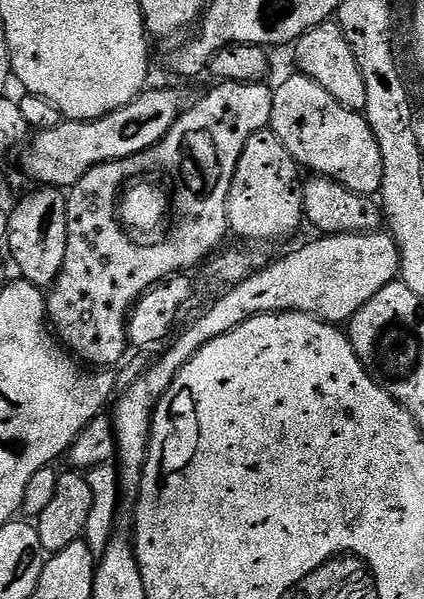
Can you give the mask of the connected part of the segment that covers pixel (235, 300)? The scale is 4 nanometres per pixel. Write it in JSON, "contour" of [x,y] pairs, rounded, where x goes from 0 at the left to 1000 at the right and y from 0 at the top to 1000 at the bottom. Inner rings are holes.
{"contour":[[[908,384],[858,386],[851,392],[759,392],[743,406],[722,406],[630,446],[611,444],[575,469],[535,477],[526,484],[533,487],[479,526],[462,528],[448,548],[403,579],[288,661],[276,661],[264,705],[285,825],[323,828],[354,748],[354,703],[368,676],[406,643],[415,623],[425,623],[432,609],[491,576],[491,569],[557,549],[599,526],[649,526],[663,519],[743,526],[790,543],[823,541],[830,528],[868,509],[906,476],[941,464],[946,442],[929,394]]]}

